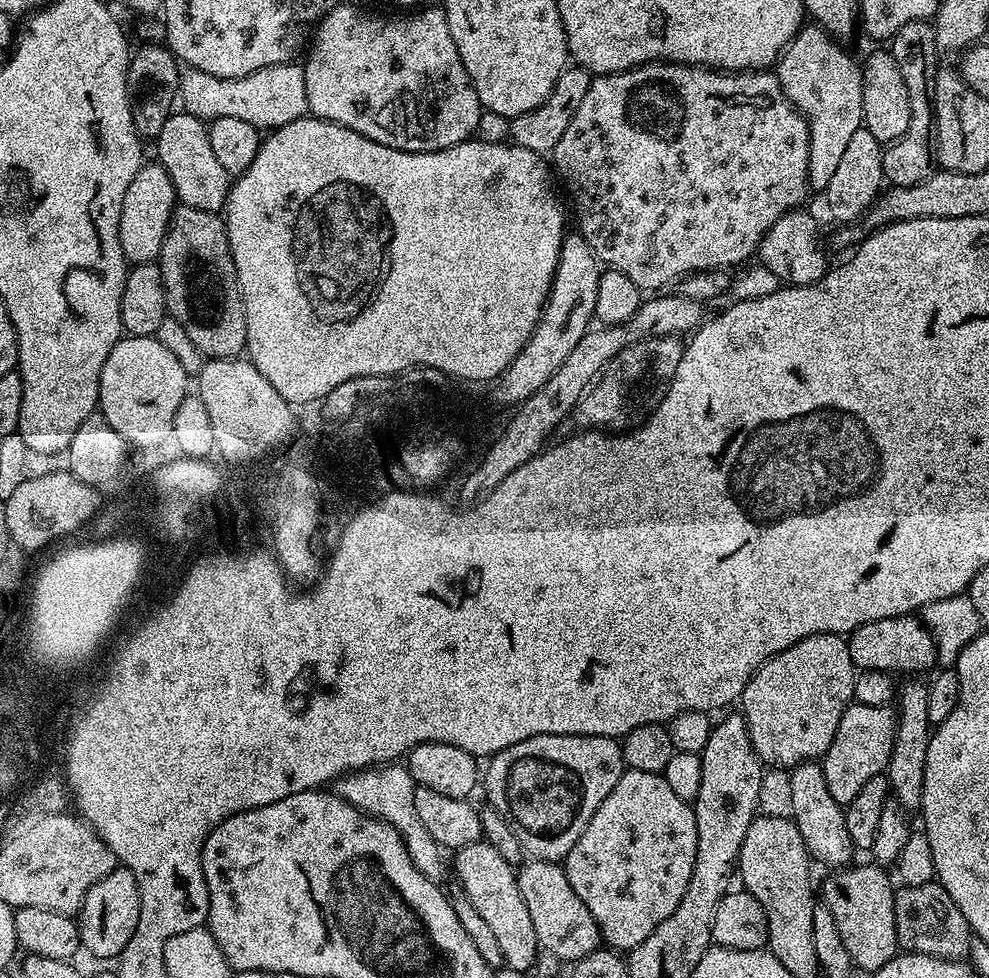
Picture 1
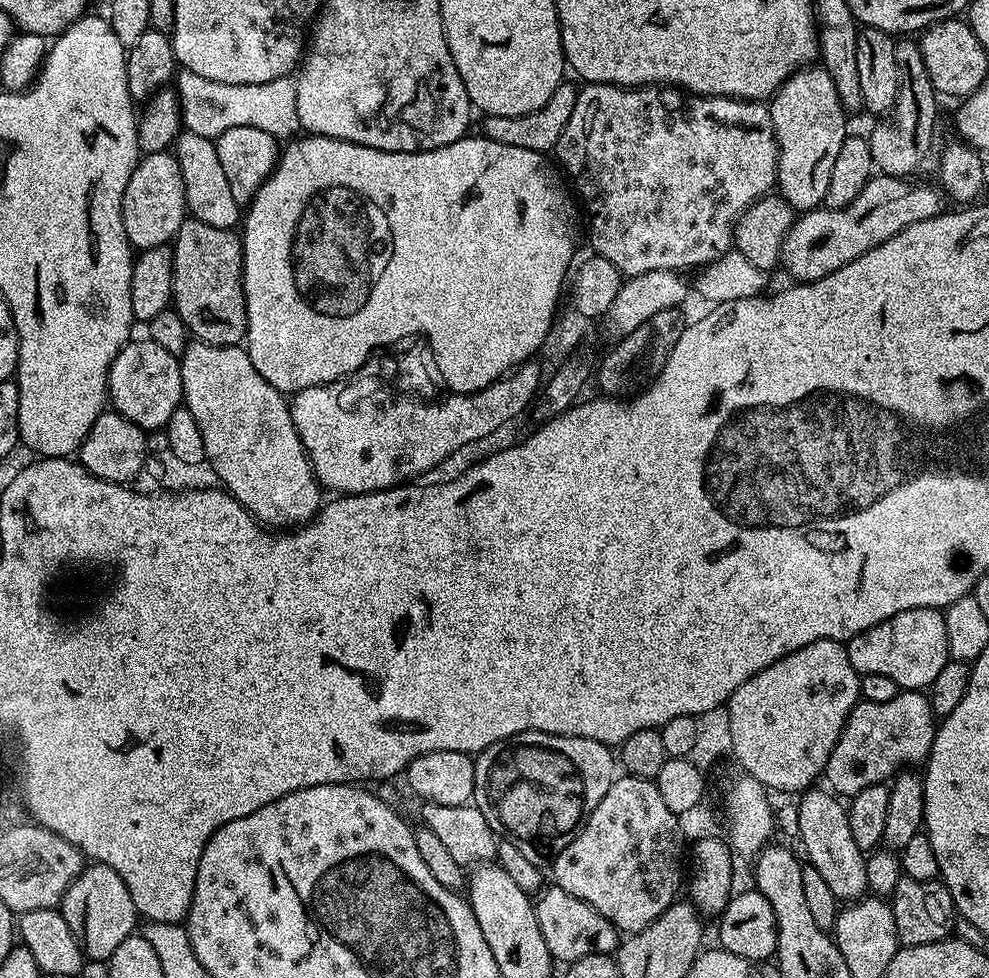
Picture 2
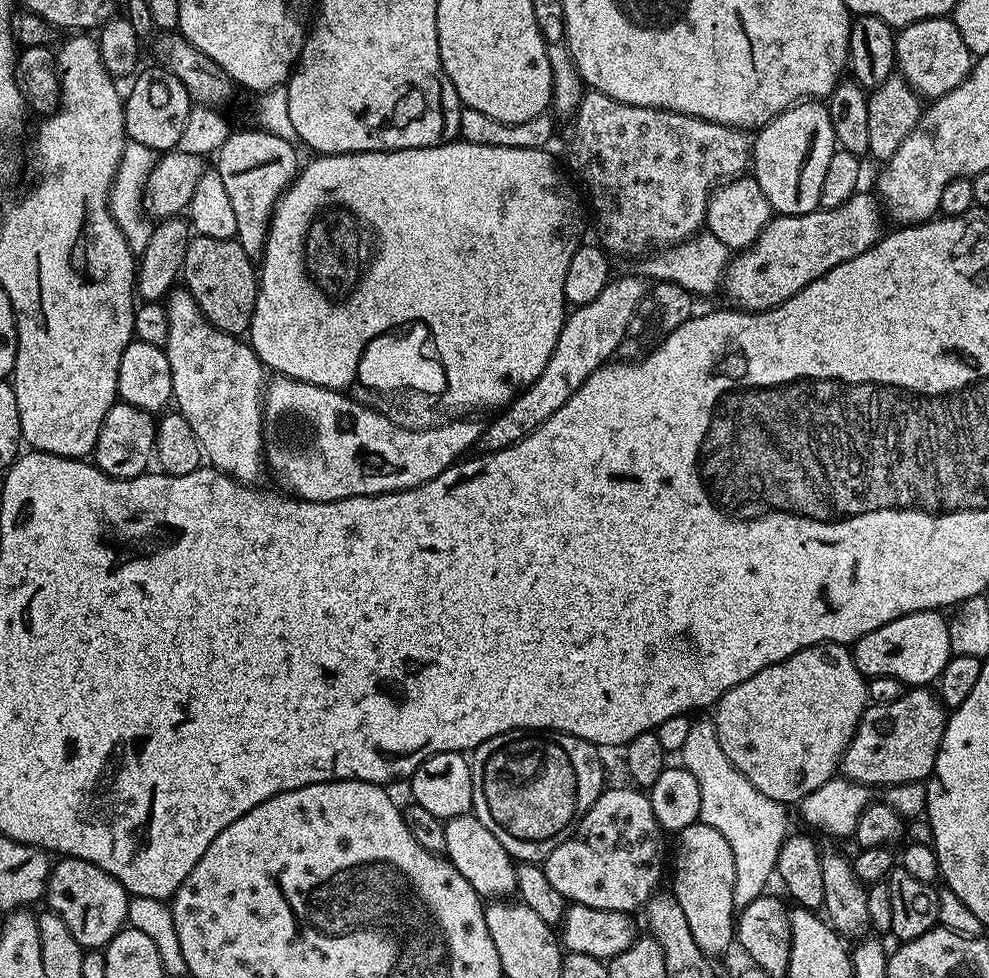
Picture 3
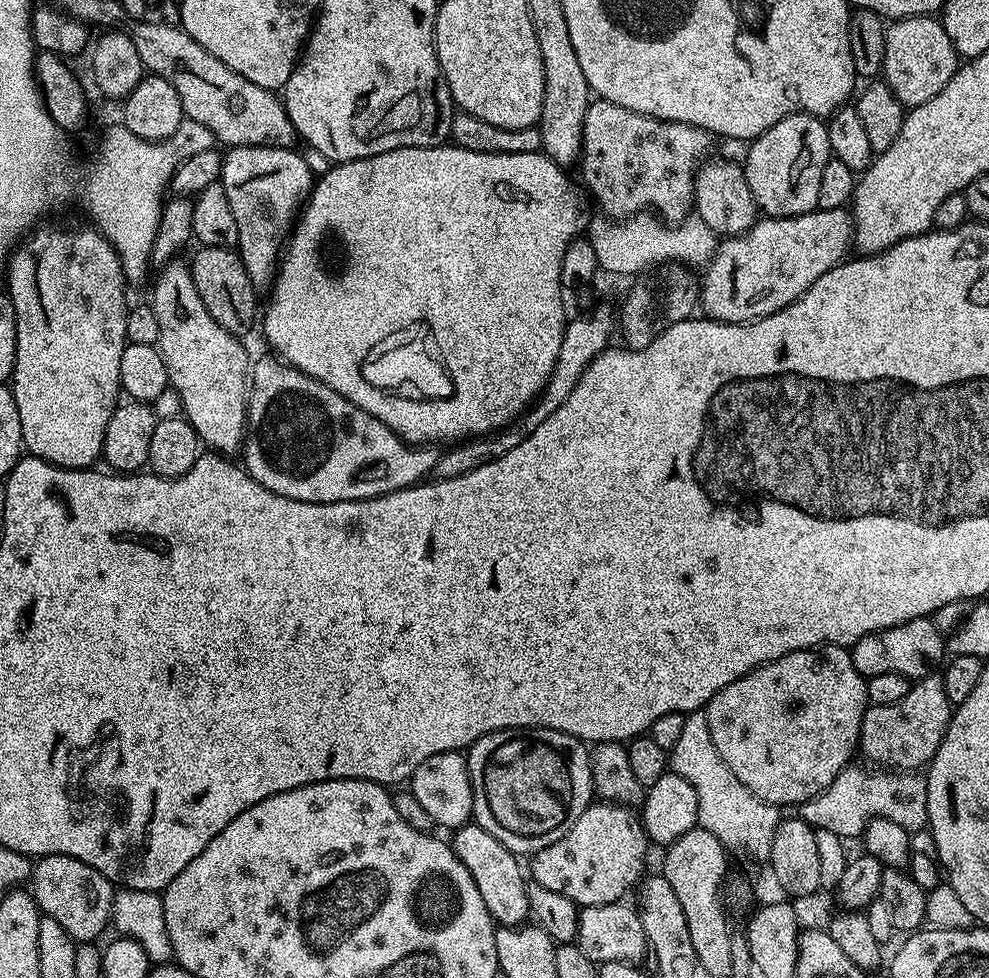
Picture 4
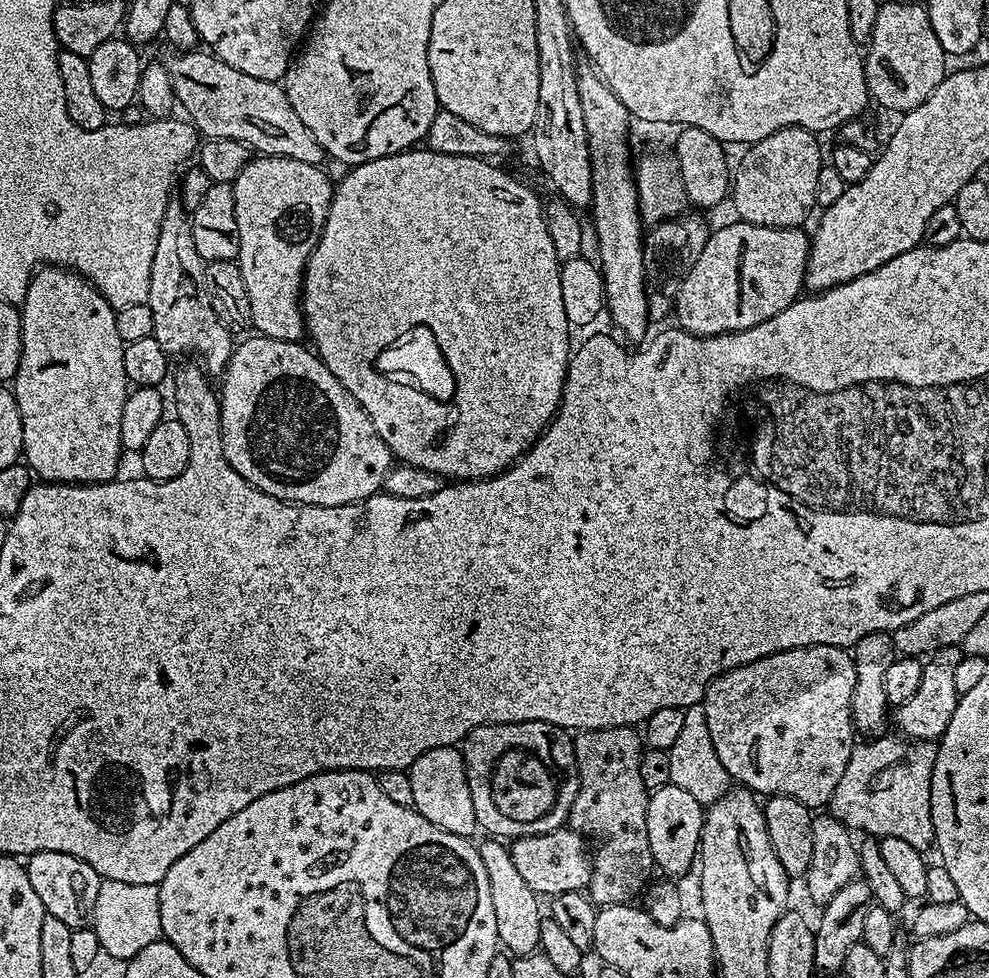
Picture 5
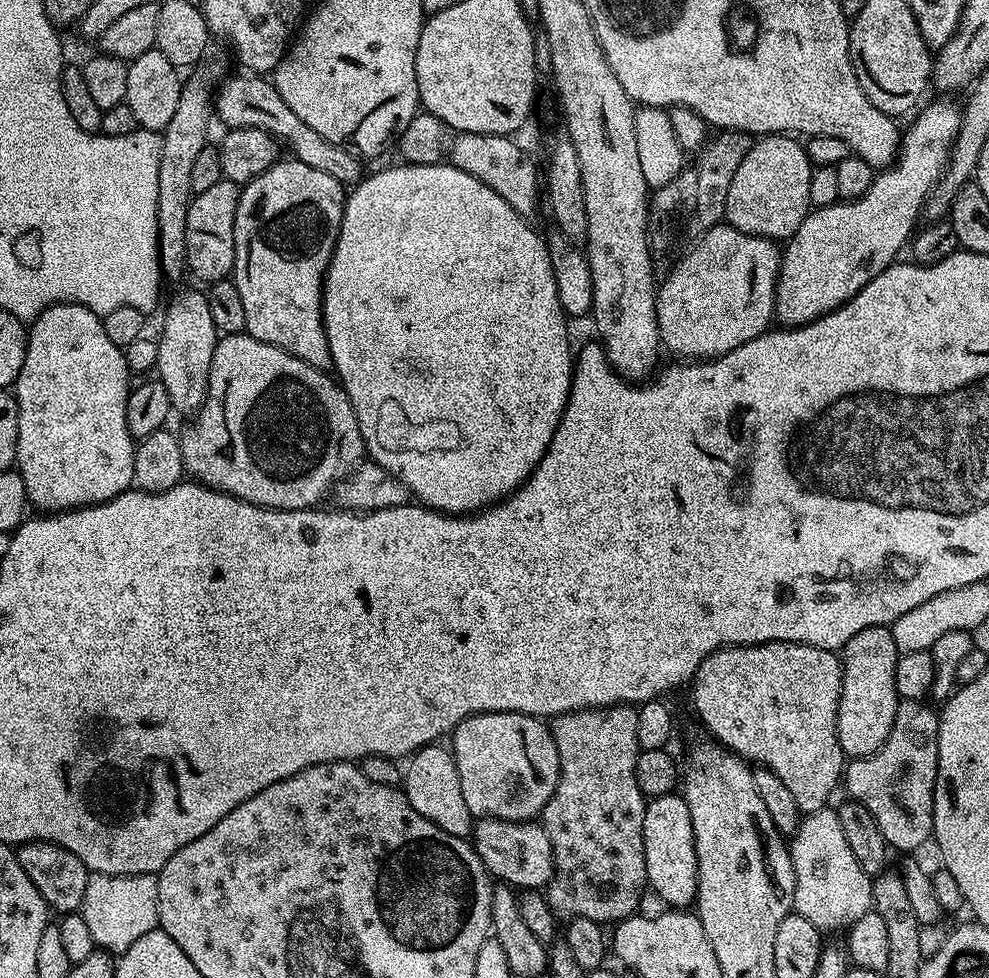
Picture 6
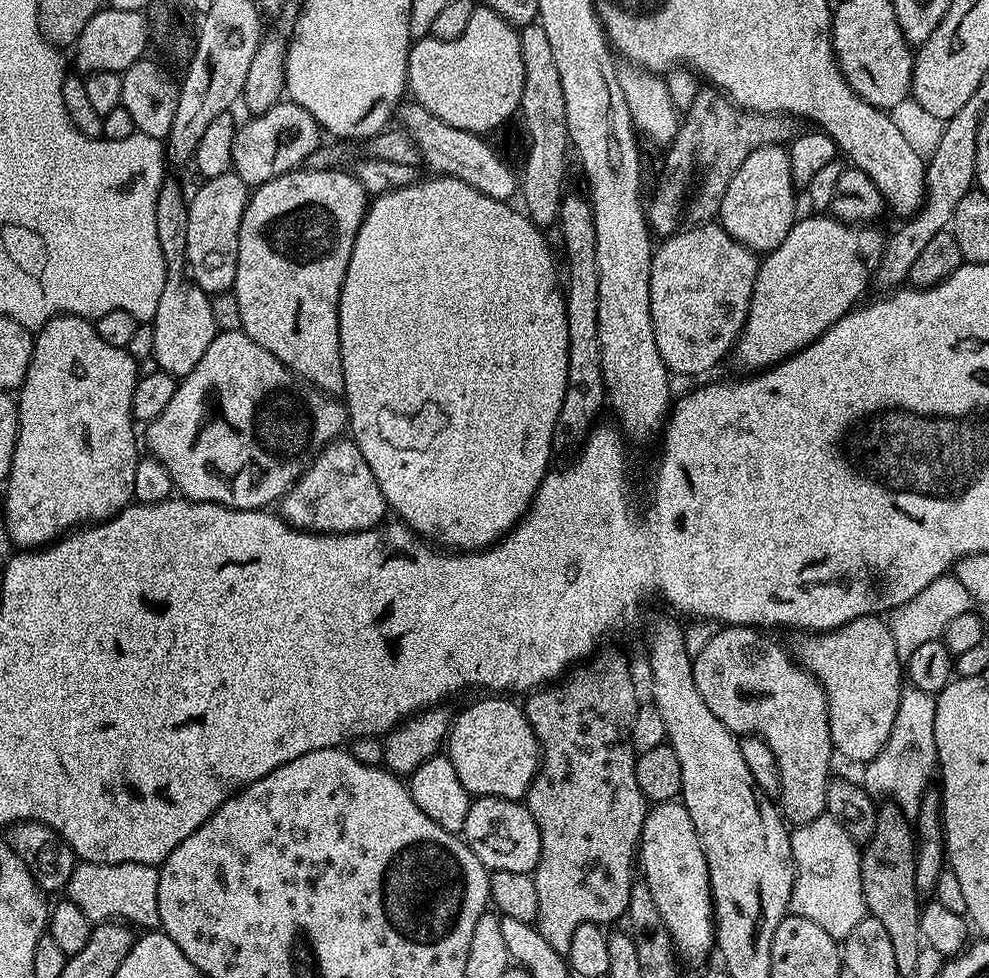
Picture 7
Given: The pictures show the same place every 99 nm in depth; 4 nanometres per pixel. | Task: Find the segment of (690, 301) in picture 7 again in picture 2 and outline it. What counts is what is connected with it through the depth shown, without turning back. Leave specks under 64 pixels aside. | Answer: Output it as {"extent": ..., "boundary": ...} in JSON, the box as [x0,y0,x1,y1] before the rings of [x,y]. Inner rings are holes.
{"extent":[780,175,942,282],"boundary":[[[873,175],[866,182],[862,194],[844,208],[818,207],[795,217],[780,251],[781,269],[785,268],[796,282],[820,280],[826,274],[854,262],[866,250],[894,238],[906,226],[929,220],[942,211],[942,192],[928,184],[911,184],[913,181],[898,176]]]}

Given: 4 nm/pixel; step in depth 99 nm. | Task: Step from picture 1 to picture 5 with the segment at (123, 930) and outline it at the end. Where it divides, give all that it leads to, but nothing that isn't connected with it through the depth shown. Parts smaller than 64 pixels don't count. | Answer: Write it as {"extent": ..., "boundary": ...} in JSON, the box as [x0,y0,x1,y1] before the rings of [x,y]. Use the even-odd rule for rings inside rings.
{"extent":[26,852,101,929],"boundary":[[[36,852],[27,857],[26,867],[30,886],[34,886],[38,898],[42,898],[47,915],[66,922],[72,929],[85,927],[91,921],[101,879],[93,868],[86,866],[86,862],[61,852]]]}

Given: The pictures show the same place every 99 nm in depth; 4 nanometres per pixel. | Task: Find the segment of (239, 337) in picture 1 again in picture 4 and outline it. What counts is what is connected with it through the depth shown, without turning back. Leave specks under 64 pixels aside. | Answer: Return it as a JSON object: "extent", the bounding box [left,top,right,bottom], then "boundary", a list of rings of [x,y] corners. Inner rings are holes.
{"extent":[190,246,258,337],"boundary":[[[203,246],[195,249],[197,252],[190,259],[190,271],[194,278],[194,286],[198,290],[198,298],[202,298],[202,306],[206,306],[206,310],[210,310],[210,318],[214,318],[214,322],[218,322],[218,326],[222,326],[227,332],[234,336],[243,337],[244,332],[248,332],[252,328],[252,323],[257,323],[258,308],[256,312],[256,296],[258,290],[250,282],[250,274],[246,274],[246,266],[242,266],[242,258],[236,248],[219,248],[218,246]]]}

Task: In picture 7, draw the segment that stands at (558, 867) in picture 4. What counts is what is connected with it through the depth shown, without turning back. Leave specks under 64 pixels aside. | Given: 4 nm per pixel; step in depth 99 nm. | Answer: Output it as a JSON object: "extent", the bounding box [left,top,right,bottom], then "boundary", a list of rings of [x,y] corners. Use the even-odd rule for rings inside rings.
{"extent":[462,796,540,874],"boundary":[[[477,796],[469,803],[468,813],[462,839],[465,844],[474,850],[478,862],[482,862],[484,867],[492,872],[510,870],[510,874],[532,874],[535,873],[536,863],[540,857],[540,835],[538,826],[530,814],[527,803],[520,800],[507,800],[497,796]]]}

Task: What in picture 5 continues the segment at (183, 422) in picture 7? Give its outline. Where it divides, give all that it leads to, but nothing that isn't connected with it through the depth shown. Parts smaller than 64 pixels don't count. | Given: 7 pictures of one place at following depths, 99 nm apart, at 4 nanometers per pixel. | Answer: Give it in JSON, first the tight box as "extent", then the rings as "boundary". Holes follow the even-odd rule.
{"extent":[218,334,394,506],"boundary":[[[252,334],[249,340],[244,340],[241,344],[239,341],[233,347],[232,357],[228,360],[222,373],[224,381],[218,384],[222,450],[226,462],[230,462],[230,466],[234,466],[234,470],[238,470],[238,474],[242,474],[242,478],[246,478],[246,482],[250,482],[250,486],[254,486],[279,500],[288,500],[291,504],[342,506],[377,495],[384,487],[386,474],[394,467],[393,454],[386,446],[386,442],[382,442],[378,430],[374,430],[374,422],[366,414],[363,406],[349,394],[342,386],[342,382],[338,382],[338,378],[334,378],[334,374],[330,374],[330,370],[320,361],[320,357],[316,355],[315,351],[311,347],[303,348],[304,346],[303,343],[295,340],[279,340],[278,338]]]}

